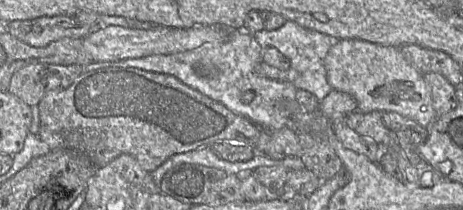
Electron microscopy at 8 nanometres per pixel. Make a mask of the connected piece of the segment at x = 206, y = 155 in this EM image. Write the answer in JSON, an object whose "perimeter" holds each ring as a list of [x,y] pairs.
{"perimeter":[[[210,147],[176,154],[169,158],[174,165],[189,163],[206,167],[217,168],[230,174],[237,175],[241,171],[254,171],[260,167],[278,166],[279,162],[272,158],[254,156],[251,160],[243,162],[229,162],[219,158]]]}

